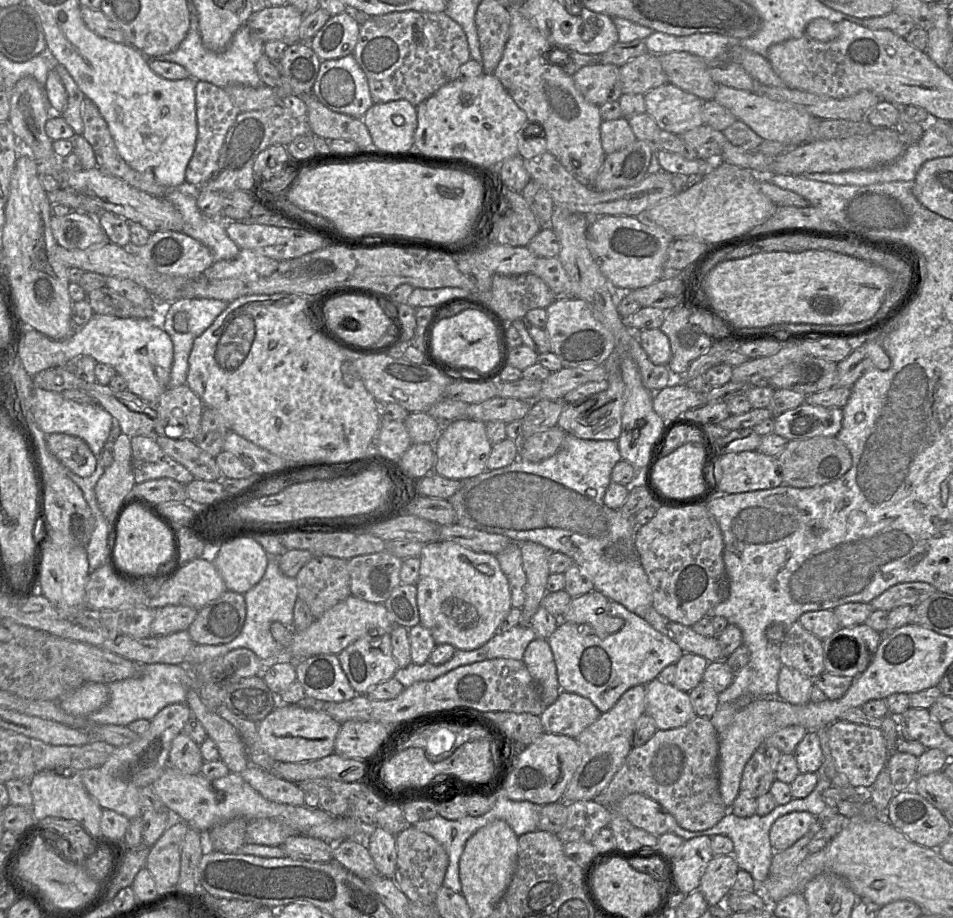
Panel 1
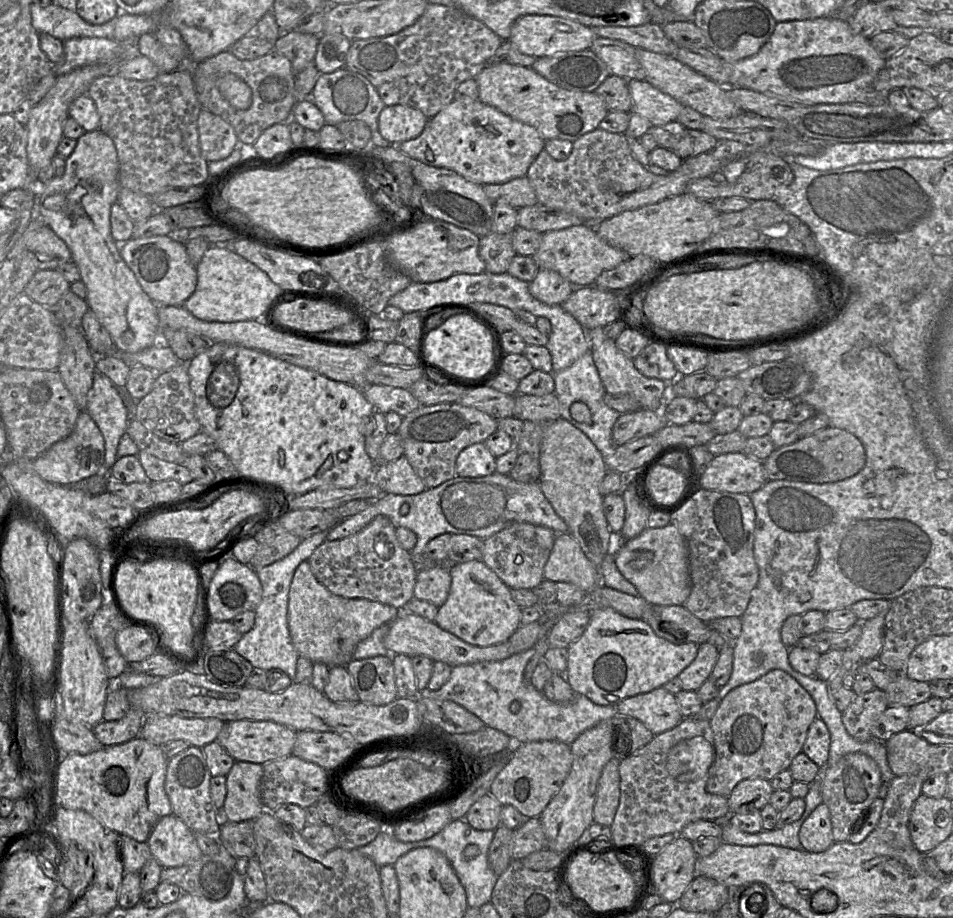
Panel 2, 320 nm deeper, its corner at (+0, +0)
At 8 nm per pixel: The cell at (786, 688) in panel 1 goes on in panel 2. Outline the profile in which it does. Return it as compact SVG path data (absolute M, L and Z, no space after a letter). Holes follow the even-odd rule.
M819 804L805 819L800 830L799 840L808 852L823 852L833 845L831 817L828 806Z

